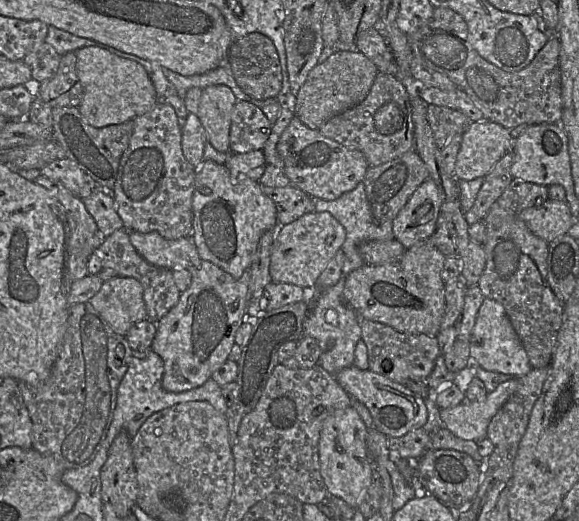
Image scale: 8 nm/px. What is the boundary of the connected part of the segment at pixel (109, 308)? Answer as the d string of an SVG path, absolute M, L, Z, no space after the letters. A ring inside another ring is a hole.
M114 276L104 281L89 302L111 329L122 336L135 323L147 319L143 287L132 277Z

